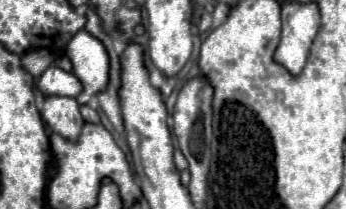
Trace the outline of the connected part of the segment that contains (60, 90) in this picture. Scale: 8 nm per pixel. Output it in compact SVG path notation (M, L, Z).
M51 66L43 72L43 76L39 80L39 90L45 96L71 96L71 98L75 98L83 90L83 84L73 72L65 72L57 66Z

